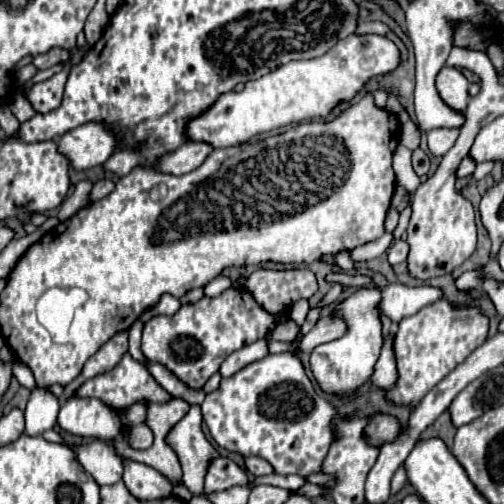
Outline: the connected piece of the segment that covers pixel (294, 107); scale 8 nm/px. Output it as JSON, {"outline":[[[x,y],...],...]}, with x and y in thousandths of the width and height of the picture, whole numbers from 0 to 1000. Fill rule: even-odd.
{"outline":[[[696,67],[641,111],[573,123],[526,155],[490,163],[482,183],[442,187],[407,226],[371,246],[371,274],[415,282],[423,294],[454,294],[573,246],[649,234],[673,202],[700,198],[736,155],[776,147],[792,127],[796,103],[768,71]]]}

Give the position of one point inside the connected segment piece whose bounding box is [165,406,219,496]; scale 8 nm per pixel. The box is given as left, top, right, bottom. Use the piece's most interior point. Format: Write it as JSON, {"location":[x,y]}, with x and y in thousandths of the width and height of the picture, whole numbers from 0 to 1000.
{"location":[371,871]}

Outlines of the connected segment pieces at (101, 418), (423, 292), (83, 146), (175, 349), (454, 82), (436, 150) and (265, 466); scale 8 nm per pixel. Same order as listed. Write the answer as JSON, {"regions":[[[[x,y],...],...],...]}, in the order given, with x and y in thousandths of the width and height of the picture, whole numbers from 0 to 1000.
{"regions":[[[[145,786],[121,802],[113,841],[145,865],[192,873],[228,869],[240,853],[236,825],[216,813],[216,806],[208,806],[192,790],[157,786]]],[[[768,563],[764,591],[756,599],[756,623],[772,627],[780,639],[804,631],[804,623],[823,623],[835,607],[851,599],[867,599],[875,591],[875,575],[859,567],[804,567],[804,563]]],[[[177,242],[125,266],[113,282],[113,302],[125,306],[149,337],[173,337],[204,325],[228,290],[232,274],[220,258],[208,258],[200,242]]],[[[446,575],[431,591],[407,587],[387,603],[359,607],[347,627],[304,627],[292,635],[280,694],[292,714],[327,726],[371,766],[403,770],[458,698],[522,671],[542,643],[542,627],[490,575]]],[[[879,131],[875,143],[867,147],[867,183],[875,198],[907,222],[919,222],[931,202],[927,175],[931,175],[931,163],[907,135]]],[[[867,254],[867,258],[855,258],[855,262],[847,266],[851,302],[855,302],[859,310],[879,310],[879,306],[891,302],[895,290],[903,286],[907,266],[911,266],[907,254]]],[[[494,905],[486,909],[486,925],[502,944],[526,944],[526,940],[542,940],[542,925],[534,917],[526,917],[514,905]]]]}

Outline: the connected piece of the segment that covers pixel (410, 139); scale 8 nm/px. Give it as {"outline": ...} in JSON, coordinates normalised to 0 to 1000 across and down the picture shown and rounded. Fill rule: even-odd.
{"outline":[[[813,234],[796,252],[794,284],[819,300],[831,292],[833,276],[833,262],[827,258],[823,242]]]}

